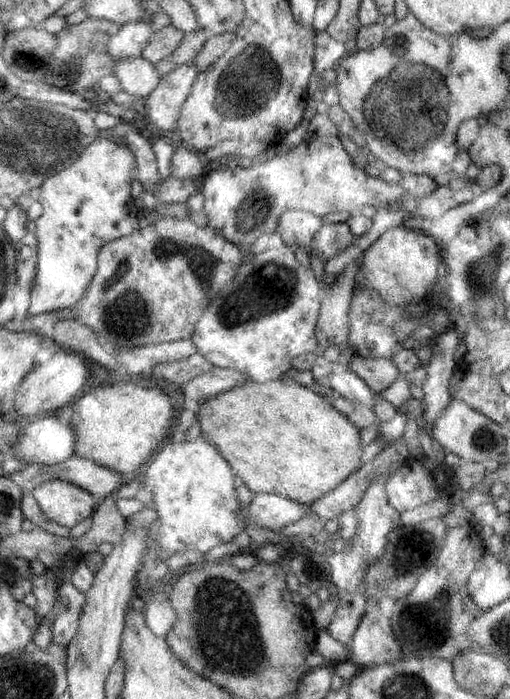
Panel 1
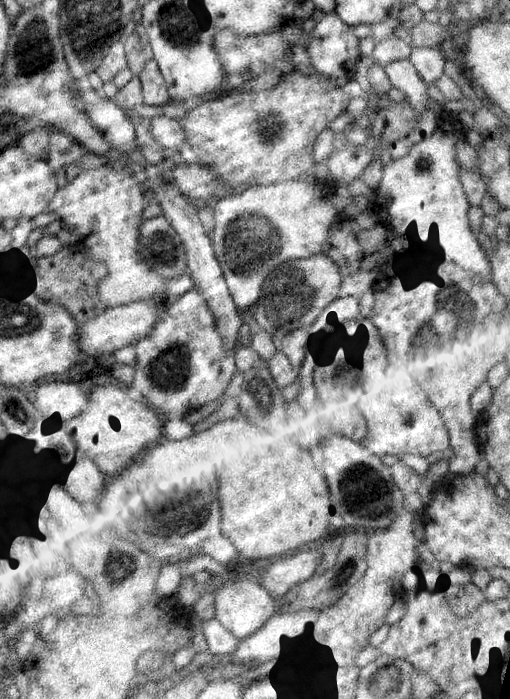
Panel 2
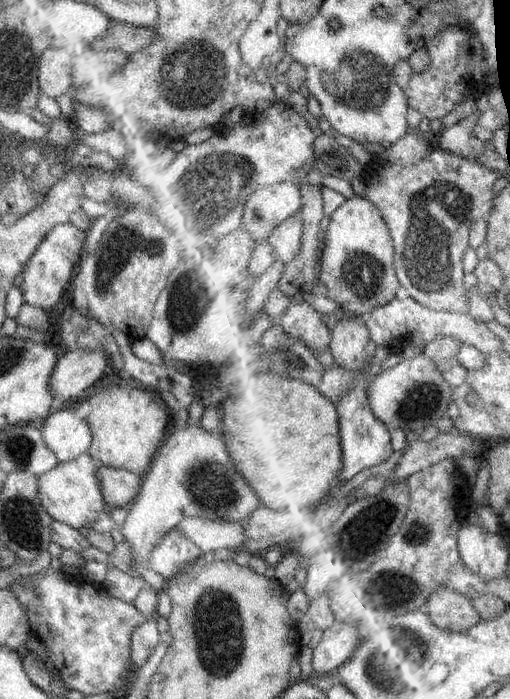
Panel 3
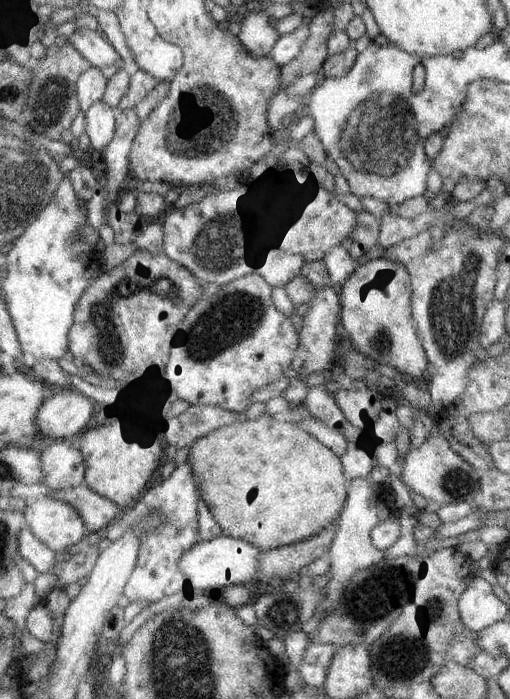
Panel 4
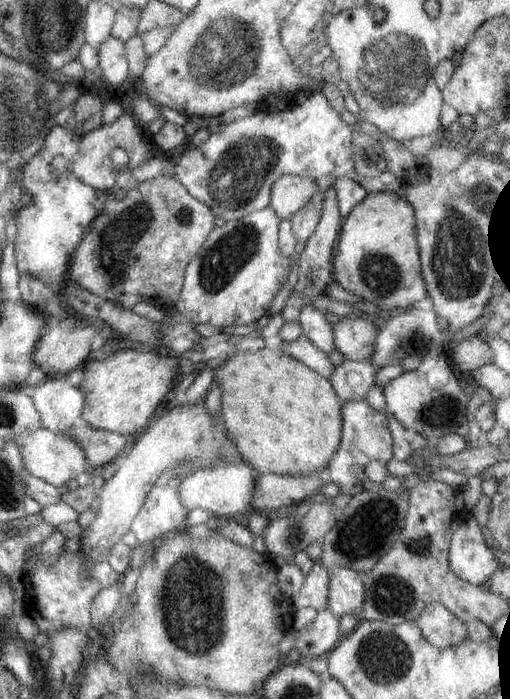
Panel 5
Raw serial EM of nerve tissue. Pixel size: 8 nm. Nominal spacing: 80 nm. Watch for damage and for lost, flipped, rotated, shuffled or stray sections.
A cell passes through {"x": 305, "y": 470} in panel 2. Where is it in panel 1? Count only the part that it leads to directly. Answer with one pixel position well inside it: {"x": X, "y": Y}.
{"x": 283, "y": 440}

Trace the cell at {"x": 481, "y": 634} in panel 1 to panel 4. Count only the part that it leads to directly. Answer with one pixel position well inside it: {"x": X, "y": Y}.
{"x": 507, "y": 638}

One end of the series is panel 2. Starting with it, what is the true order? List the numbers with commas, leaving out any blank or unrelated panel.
2, 3, 5, 4, 1

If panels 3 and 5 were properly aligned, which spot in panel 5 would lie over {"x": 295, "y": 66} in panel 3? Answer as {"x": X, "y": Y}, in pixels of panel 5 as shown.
{"x": 337, "y": 53}

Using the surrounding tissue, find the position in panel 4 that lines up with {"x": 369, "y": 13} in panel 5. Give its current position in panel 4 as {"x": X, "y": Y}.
{"x": 357, "y": 79}

